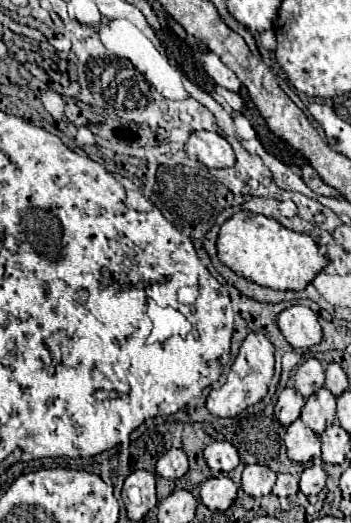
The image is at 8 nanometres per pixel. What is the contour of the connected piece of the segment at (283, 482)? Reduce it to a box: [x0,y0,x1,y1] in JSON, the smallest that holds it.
[272,477,299,498]

